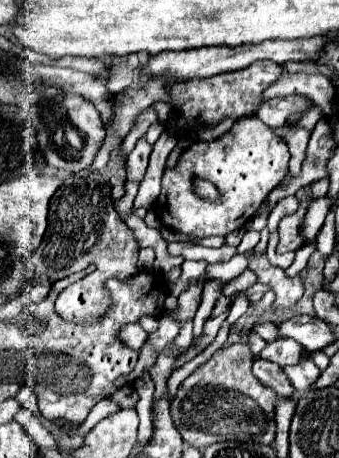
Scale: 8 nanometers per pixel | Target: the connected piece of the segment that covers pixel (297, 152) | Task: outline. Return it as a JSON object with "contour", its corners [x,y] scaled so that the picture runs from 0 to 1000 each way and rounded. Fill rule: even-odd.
{"contour":[[[817,277],[811,290],[823,290],[853,317],[855,352],[850,380],[870,384],[885,376],[891,354],[903,343],[906,308],[912,308],[917,286],[906,286],[906,282],[853,286],[847,277]]]}

